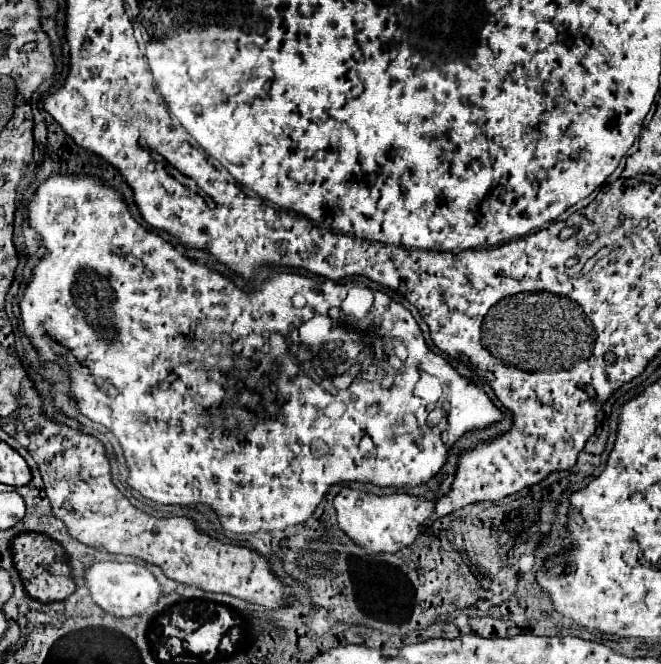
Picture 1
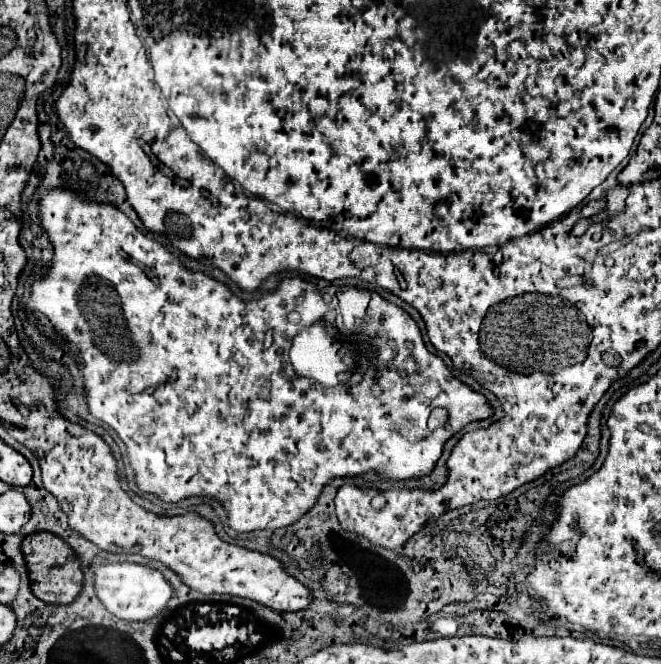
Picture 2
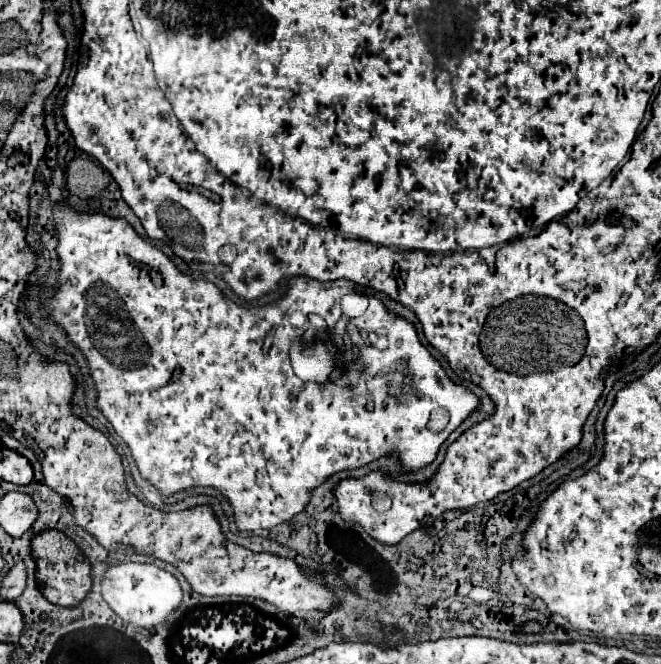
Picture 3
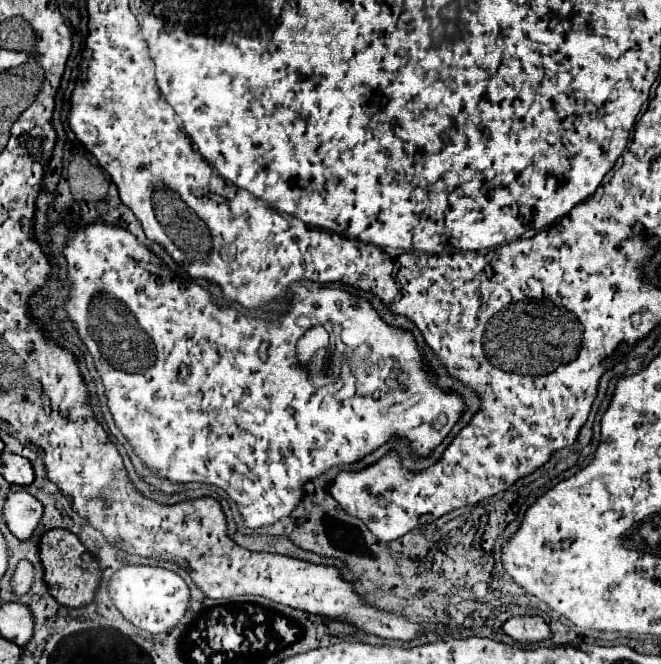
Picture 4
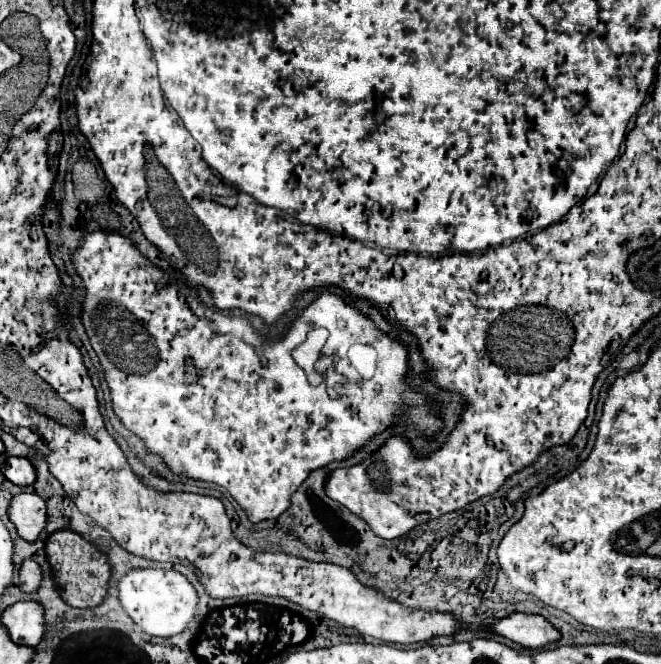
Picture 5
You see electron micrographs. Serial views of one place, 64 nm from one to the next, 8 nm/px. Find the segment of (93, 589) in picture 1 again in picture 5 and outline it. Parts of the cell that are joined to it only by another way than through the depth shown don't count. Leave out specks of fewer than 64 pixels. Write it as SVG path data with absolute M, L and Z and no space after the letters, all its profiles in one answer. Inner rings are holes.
M132 570L118 582L118 596L130 618L150 636L176 636L198 612L198 592L186 576L176 570Z

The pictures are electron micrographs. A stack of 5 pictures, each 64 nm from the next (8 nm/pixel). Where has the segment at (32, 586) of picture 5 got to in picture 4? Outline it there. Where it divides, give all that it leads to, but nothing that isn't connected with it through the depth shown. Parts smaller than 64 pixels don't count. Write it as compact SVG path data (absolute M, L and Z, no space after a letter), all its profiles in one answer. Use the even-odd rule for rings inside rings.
M20 560L18 568L14 572L14 578L12 578L14 594L18 594L18 596L28 594L32 584L34 584L34 566L28 560Z

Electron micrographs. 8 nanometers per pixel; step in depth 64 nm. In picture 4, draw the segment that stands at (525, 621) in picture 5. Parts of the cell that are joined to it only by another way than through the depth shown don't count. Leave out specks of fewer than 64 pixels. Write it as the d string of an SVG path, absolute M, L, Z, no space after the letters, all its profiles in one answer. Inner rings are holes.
M512 616L504 622L502 630L522 644L538 644L552 638L550 626L540 616Z

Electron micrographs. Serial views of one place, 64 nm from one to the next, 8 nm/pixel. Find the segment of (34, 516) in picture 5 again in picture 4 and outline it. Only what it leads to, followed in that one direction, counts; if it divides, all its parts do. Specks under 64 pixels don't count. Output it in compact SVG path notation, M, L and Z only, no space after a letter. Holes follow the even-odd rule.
M12 492L4 504L4 520L20 540L28 540L34 534L42 522L42 512L42 502L28 492Z

